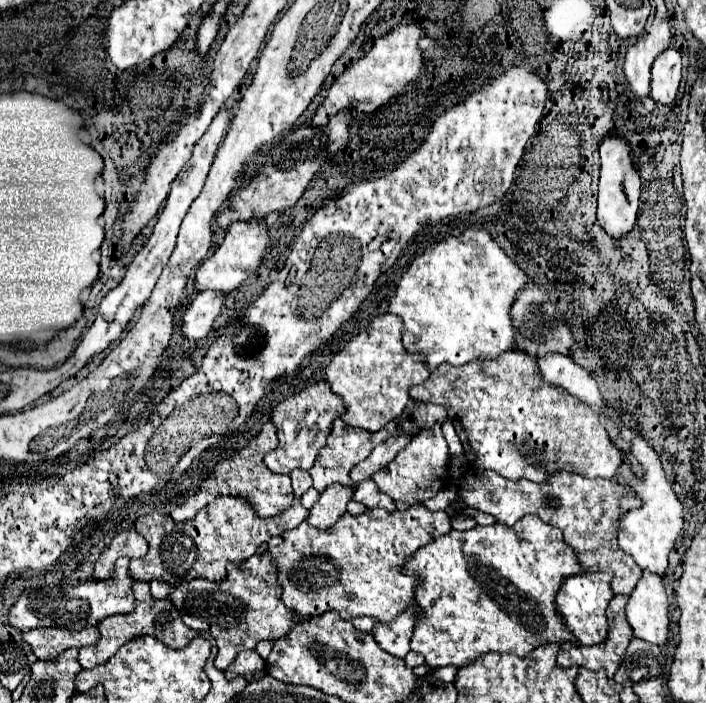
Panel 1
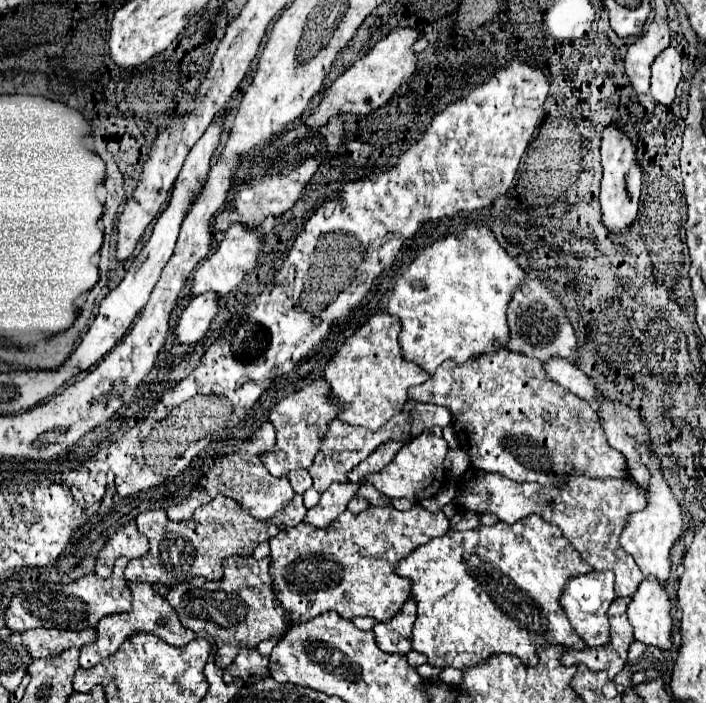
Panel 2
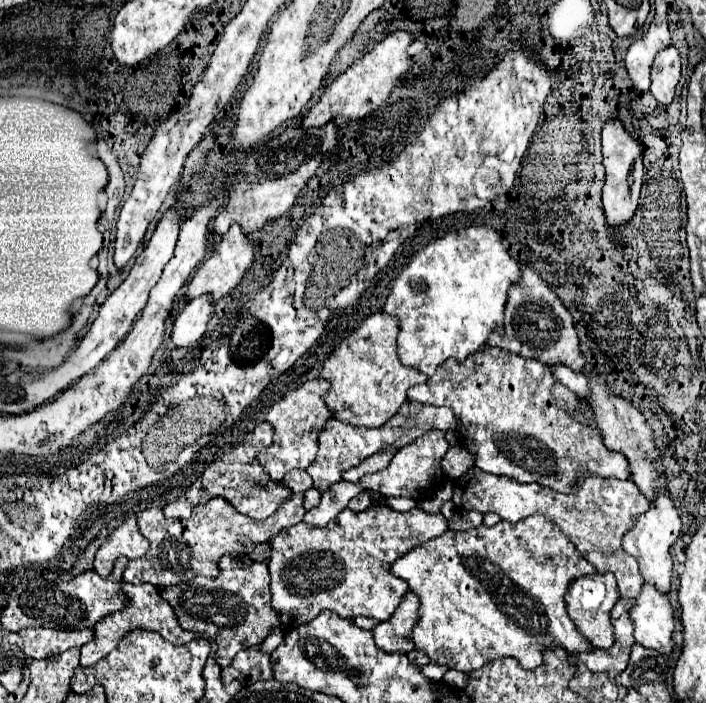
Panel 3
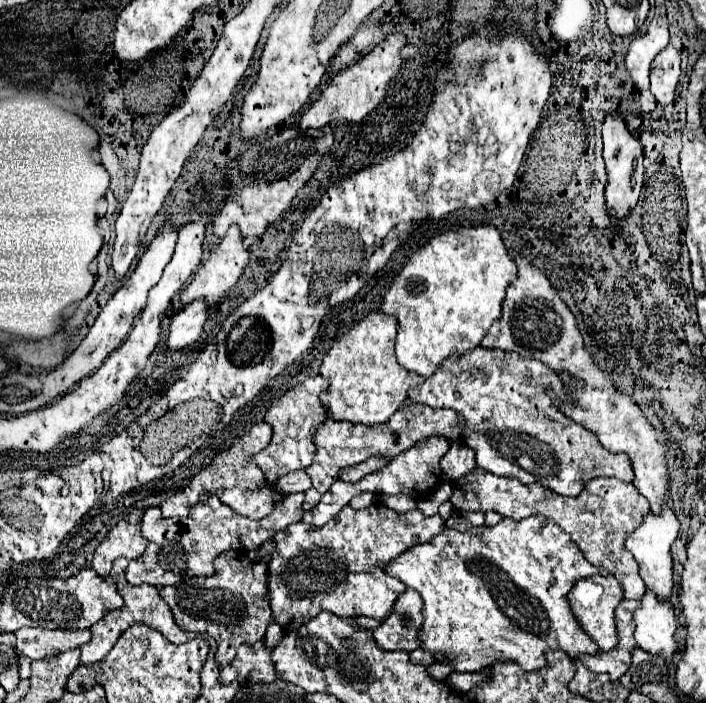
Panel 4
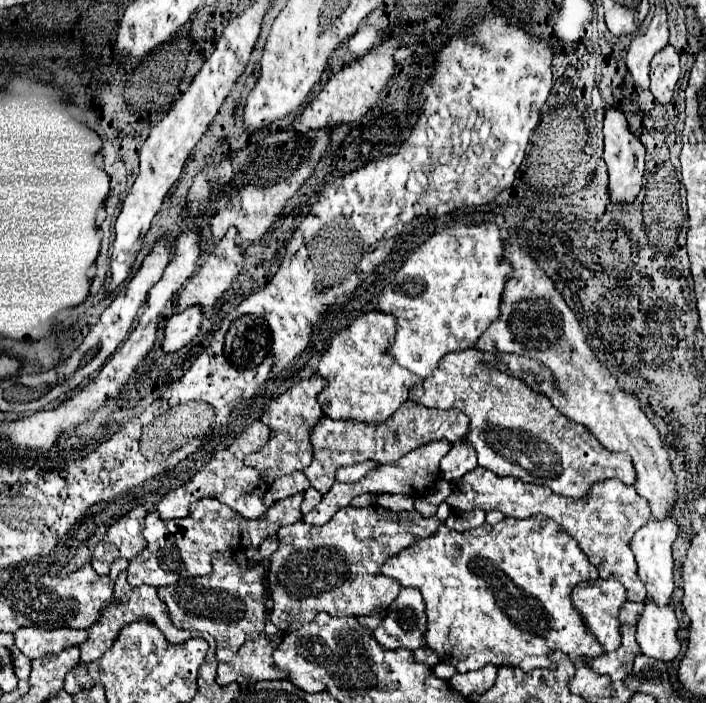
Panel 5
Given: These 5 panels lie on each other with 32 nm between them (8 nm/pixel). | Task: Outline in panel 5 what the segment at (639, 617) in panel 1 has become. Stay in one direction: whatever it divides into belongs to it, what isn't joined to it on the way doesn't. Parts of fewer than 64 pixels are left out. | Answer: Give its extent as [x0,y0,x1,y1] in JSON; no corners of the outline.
[636,600,682,662]

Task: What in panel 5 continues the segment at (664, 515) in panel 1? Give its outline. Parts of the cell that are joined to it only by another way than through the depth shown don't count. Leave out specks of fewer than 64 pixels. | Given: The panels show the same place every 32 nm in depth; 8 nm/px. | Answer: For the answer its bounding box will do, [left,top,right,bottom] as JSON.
[630,516,678,606]

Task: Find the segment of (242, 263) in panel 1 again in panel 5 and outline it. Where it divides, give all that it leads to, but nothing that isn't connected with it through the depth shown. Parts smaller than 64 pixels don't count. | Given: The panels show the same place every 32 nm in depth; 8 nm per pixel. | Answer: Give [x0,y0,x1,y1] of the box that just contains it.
[174,228,244,312]

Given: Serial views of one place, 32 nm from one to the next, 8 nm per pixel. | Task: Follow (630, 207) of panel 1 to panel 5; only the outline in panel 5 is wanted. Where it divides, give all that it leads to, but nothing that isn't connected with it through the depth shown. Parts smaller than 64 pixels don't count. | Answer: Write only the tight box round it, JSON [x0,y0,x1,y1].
[604,108,646,204]

